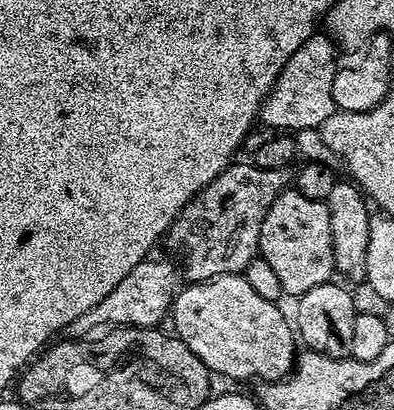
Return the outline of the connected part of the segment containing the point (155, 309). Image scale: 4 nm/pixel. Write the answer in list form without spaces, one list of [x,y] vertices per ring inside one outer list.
[[[147,258],[141,260],[114,287],[112,294],[108,294],[108,298],[104,298],[96,306],[92,306],[92,310],[80,314],[80,318],[73,320],[68,329],[69,335],[74,338],[89,337],[91,335],[89,332],[93,328],[100,327],[101,324],[106,324],[105,326],[117,326],[119,328],[159,327],[163,323],[161,320],[165,316],[167,319],[168,313],[171,311],[176,289],[179,287],[178,276],[180,280],[180,272],[179,269],[177,272],[168,261],[154,259]]]

